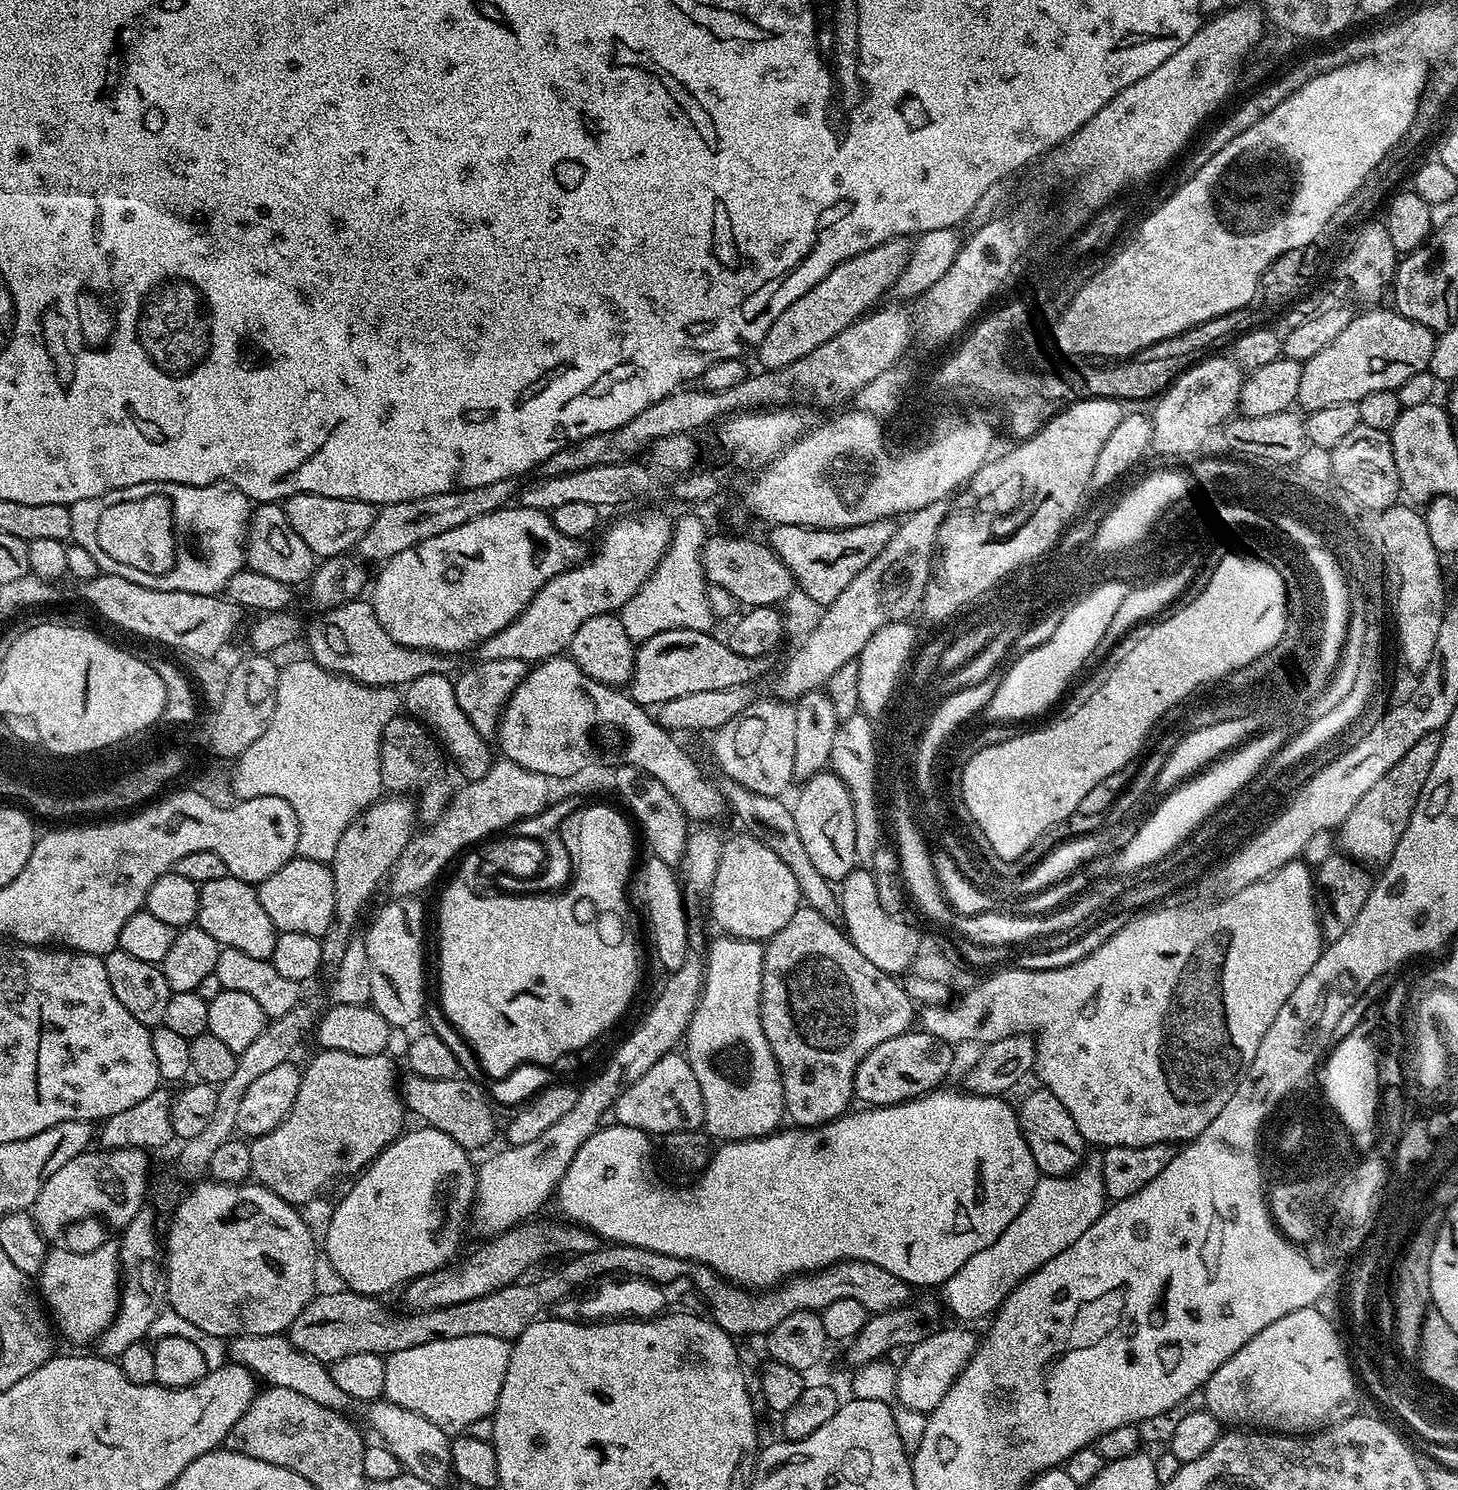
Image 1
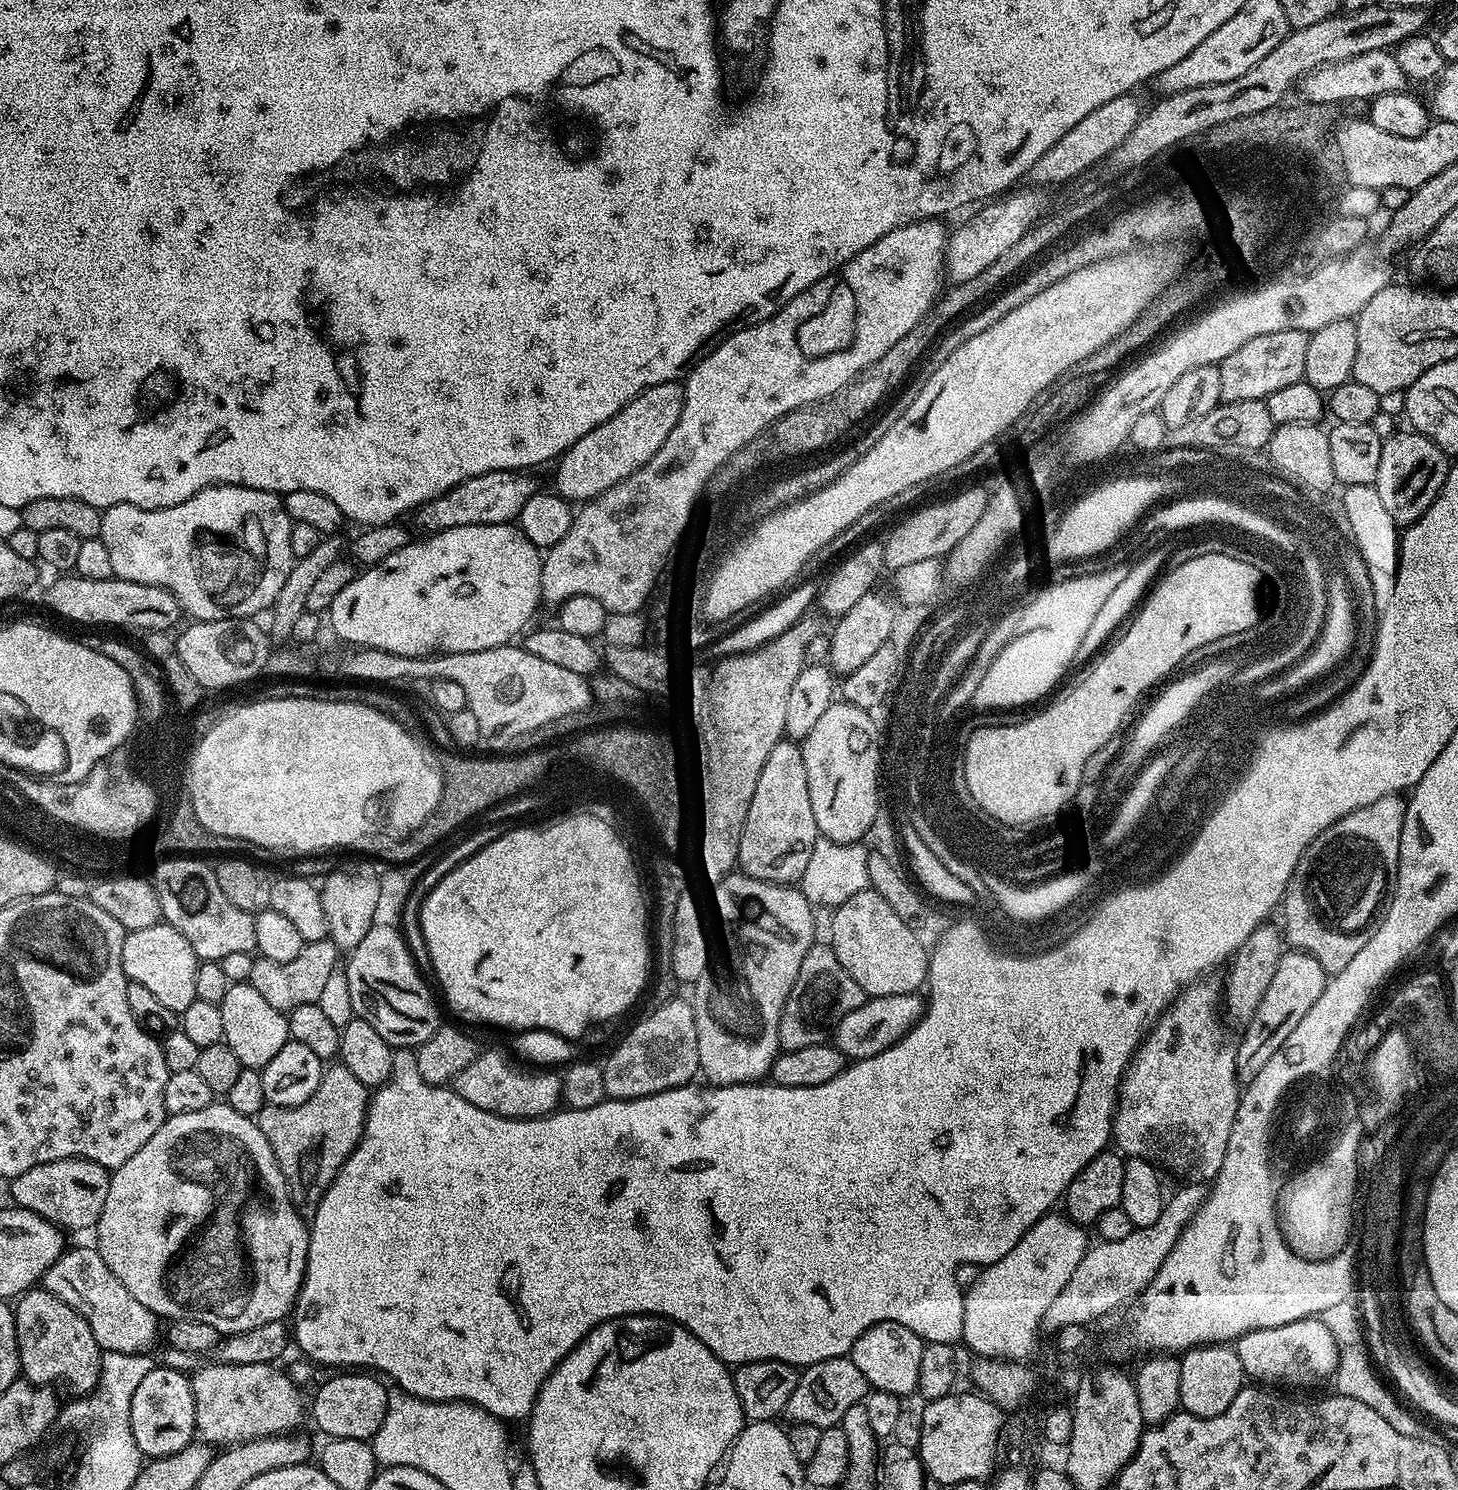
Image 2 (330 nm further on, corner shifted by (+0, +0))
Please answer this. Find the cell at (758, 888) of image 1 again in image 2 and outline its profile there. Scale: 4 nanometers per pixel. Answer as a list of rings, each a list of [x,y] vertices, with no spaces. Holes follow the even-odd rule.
[[[788,738],[781,740],[775,750],[769,754],[757,780],[756,794],[752,798],[751,807],[748,808],[748,822],[742,837],[743,867],[749,873],[777,882],[799,881],[807,868],[812,852],[817,847],[816,805],[813,793],[812,796],[808,793],[810,769],[805,753],[801,749],[799,752],[791,742],[793,743]]]

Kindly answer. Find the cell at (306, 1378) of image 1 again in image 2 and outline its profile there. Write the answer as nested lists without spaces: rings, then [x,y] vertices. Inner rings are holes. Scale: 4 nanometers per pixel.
[[[69,1247],[46,1270],[42,1278],[42,1287],[50,1294],[54,1294],[66,1302],[66,1306],[73,1308],[90,1326],[94,1338],[99,1342],[103,1351],[120,1351],[122,1353],[147,1353],[147,1348],[156,1340],[156,1324],[158,1318],[102,1262],[95,1247],[72,1248]]]

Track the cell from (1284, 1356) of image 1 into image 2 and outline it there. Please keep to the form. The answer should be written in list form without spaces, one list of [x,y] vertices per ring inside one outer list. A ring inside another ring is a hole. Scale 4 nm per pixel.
[[[1319,1318],[1295,1320],[1286,1326],[1259,1328],[1247,1332],[1235,1341],[1234,1347],[1249,1381],[1259,1382],[1264,1386],[1289,1384],[1292,1388],[1308,1388],[1327,1376],[1328,1379],[1335,1377],[1342,1351],[1334,1334],[1326,1330]]]

